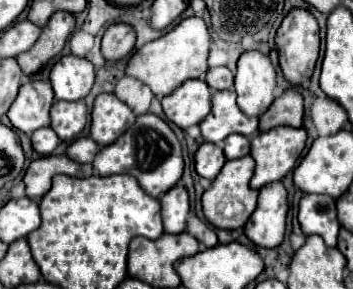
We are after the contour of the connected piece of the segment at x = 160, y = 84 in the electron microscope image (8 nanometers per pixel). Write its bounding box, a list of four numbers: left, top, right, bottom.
[125,17,211,97]

